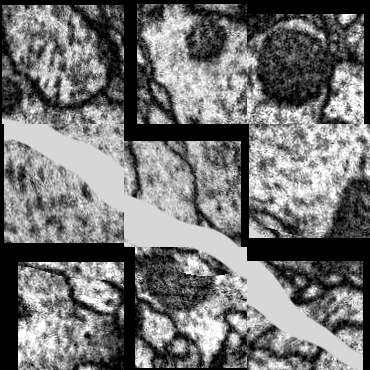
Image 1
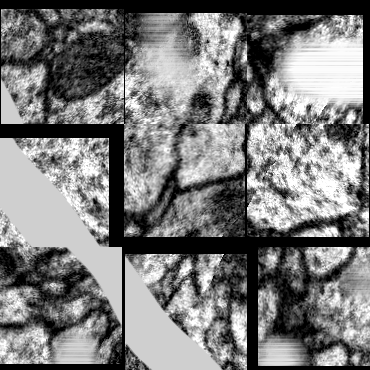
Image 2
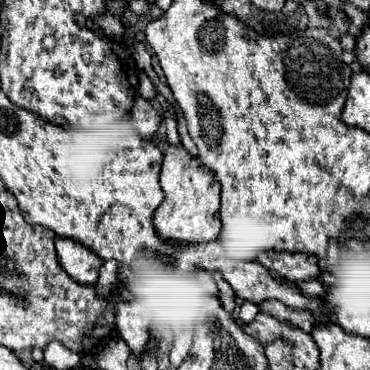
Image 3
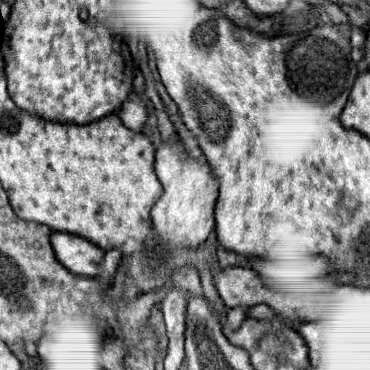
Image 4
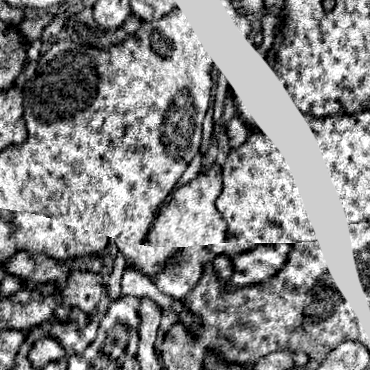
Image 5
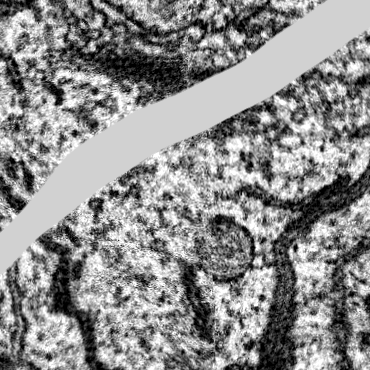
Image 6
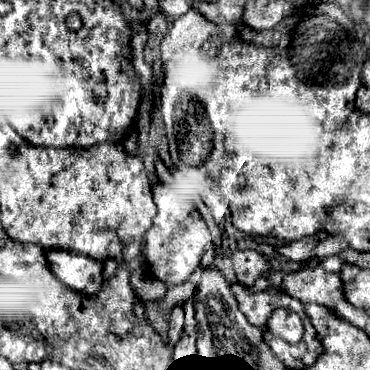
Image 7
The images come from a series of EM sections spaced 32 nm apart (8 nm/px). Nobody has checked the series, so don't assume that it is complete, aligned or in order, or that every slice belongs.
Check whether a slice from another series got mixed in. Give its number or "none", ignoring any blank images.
6

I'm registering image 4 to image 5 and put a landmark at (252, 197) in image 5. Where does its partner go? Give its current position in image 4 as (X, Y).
(124, 184)

